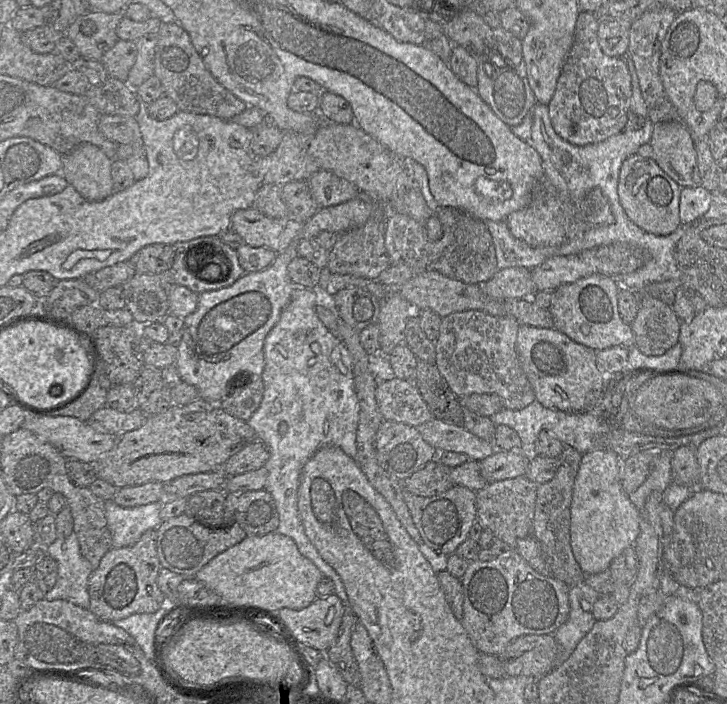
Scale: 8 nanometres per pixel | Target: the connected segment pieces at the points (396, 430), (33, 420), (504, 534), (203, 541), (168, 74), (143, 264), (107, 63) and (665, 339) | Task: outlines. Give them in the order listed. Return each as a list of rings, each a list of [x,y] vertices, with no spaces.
[[[389,420],[383,421],[377,431],[375,452],[379,465],[398,481],[438,456],[438,450],[422,438],[416,427]]]
[[[27,414],[21,427],[31,431],[41,441],[52,445],[66,459],[74,459],[84,463],[94,463],[102,455],[110,451],[117,437],[100,433],[87,422],[70,416],[38,416]]]
[[[518,476],[490,482],[477,491],[477,520],[483,530],[491,530],[497,539],[506,542],[513,548],[520,540],[532,535],[538,485],[526,476]]]
[[[184,513],[162,521],[156,529],[156,550],[161,568],[194,578],[195,574],[218,554],[240,543],[247,534],[236,523],[230,528],[205,527]]]
[[[162,23],[157,35],[154,75],[160,80],[164,94],[177,104],[179,111],[230,120],[248,107],[213,77],[192,44],[189,34],[179,23]]]
[[[159,243],[143,247],[129,261],[136,273],[159,274],[171,268],[174,256],[174,245]]]
[[[118,40],[100,59],[110,78],[127,82],[129,71],[137,57],[135,41]]]
[[[640,295],[638,314],[631,323],[636,347],[647,356],[661,356],[679,343],[681,321],[660,299]]]

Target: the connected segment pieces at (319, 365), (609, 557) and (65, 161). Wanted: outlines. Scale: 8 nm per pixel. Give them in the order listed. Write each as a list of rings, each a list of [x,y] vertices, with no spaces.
[[[318,285],[312,289],[294,287],[290,303],[265,338],[265,367],[261,374],[264,393],[260,406],[247,420],[247,423],[255,431],[258,440],[262,441],[269,450],[269,459],[263,466],[267,470],[264,490],[271,494],[279,515],[279,525],[276,531],[295,542],[299,552],[333,582],[334,594],[344,605],[347,605],[347,594],[341,578],[322,559],[304,532],[297,499],[302,469],[318,450],[326,446],[335,446],[349,457],[353,459],[356,457],[359,413],[353,379],[353,359],[338,336],[331,333],[317,316],[315,308],[322,300]]]
[[[609,449],[583,454],[575,480],[571,505],[571,546],[574,557],[586,575],[610,567],[624,549],[634,546],[640,532],[640,511],[622,487],[624,462]]]
[[[82,143],[62,155],[61,173],[85,200],[100,202],[114,193],[112,161],[99,147]]]

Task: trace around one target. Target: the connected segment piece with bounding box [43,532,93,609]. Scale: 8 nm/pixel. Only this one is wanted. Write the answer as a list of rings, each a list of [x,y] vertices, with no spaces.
[[[72,532],[66,538],[57,538],[45,548],[45,553],[56,561],[58,570],[54,587],[44,594],[43,599],[66,600],[88,609],[88,578],[93,568],[81,555],[76,535]]]

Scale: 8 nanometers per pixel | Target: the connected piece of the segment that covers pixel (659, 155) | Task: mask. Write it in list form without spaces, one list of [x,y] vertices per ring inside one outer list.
[[[681,121],[653,124],[652,159],[681,188],[701,185],[694,142]]]

